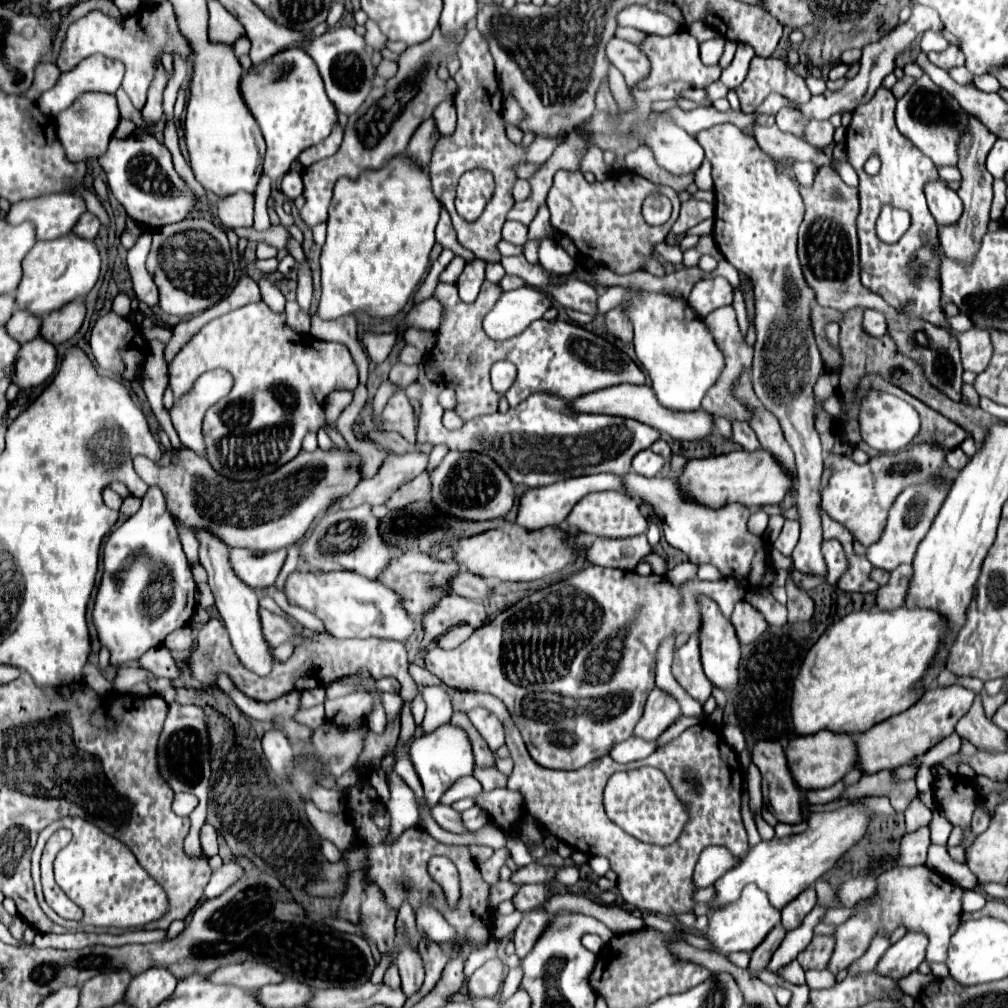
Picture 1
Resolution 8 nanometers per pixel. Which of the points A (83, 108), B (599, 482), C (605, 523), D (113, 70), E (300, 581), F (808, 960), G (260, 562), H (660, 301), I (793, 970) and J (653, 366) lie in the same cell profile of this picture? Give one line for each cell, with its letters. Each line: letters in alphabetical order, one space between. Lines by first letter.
A
B
C
D
E
F
G
H J
I

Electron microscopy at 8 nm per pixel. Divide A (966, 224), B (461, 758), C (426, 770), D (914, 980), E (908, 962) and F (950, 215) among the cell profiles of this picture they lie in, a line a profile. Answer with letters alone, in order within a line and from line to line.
A
B C
D
E
F

